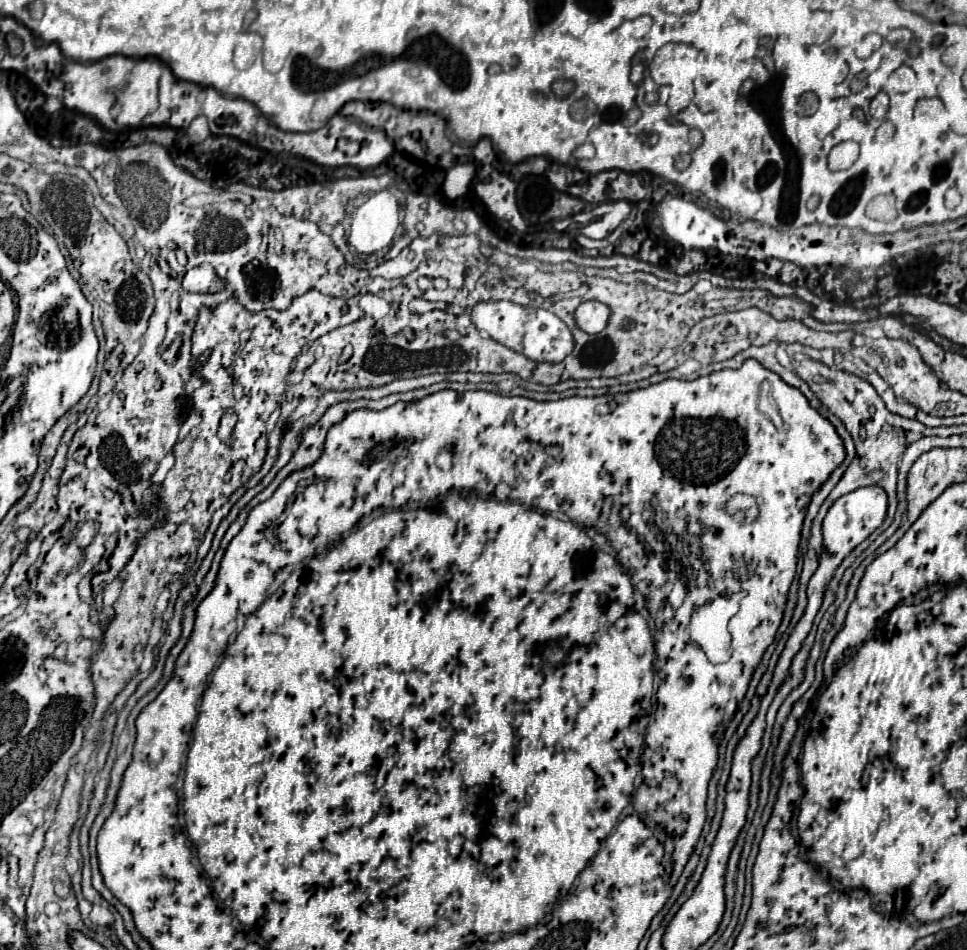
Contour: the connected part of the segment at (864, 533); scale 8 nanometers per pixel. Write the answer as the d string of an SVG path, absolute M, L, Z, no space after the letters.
M860 487L844 497L840 497L828 511L828 515L824 517L824 525L822 525L822 533L824 533L824 551L820 555L820 565L816 569L816 573L812 575L810 583L808 583L808 607L806 607L806 613L804 617L798 621L798 625L794 627L788 643L786 643L786 649L782 651L780 655L780 661L776 667L780 667L780 677L788 677L788 669L792 665L792 659L794 655L800 651L802 647L802 641L806 639L806 635L810 633L812 629L812 623L814 623L814 617L822 605L822 599L824 599L824 593L834 577L834 571L840 567L840 563L844 561L846 555L850 555L850 551L854 547L858 547L868 535L872 535L882 523L884 523L884 517L886 517L886 509L888 509L888 495L884 493L884 489L880 487Z

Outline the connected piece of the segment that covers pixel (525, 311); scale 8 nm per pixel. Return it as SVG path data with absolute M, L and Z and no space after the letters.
M496 301L496 303L478 303L472 309L472 321L474 325L488 333L492 339L502 343L504 347L524 353L532 361L544 361L544 363L560 363L568 353L574 349L574 339L570 329L560 321L554 313L546 309L536 307L522 307L510 301Z

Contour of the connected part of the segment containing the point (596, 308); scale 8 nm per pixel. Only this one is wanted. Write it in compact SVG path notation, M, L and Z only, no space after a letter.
M584 301L576 309L576 323L586 333L600 333L606 329L610 319L608 305L600 301Z

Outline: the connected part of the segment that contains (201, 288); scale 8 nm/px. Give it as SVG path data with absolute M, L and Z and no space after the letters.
M204 263L188 271L182 279L182 289L190 293L218 293L226 287L224 279L216 275L212 265Z

